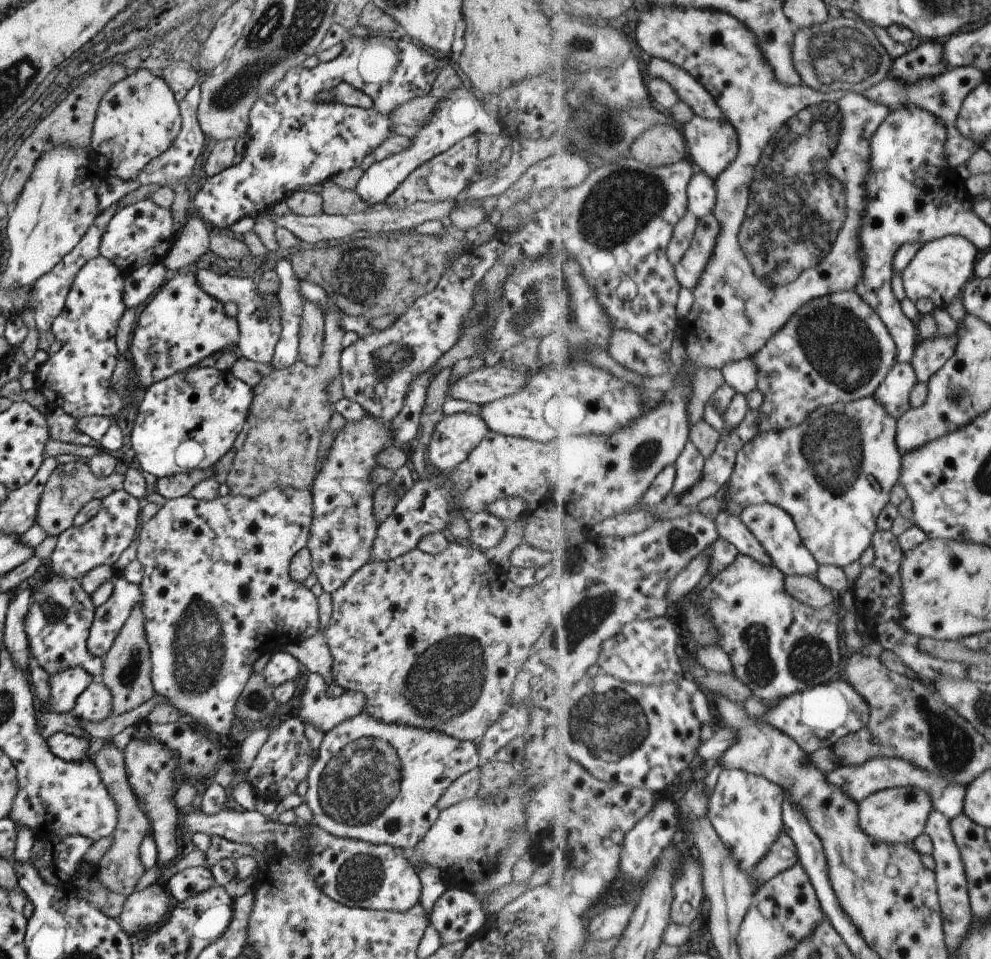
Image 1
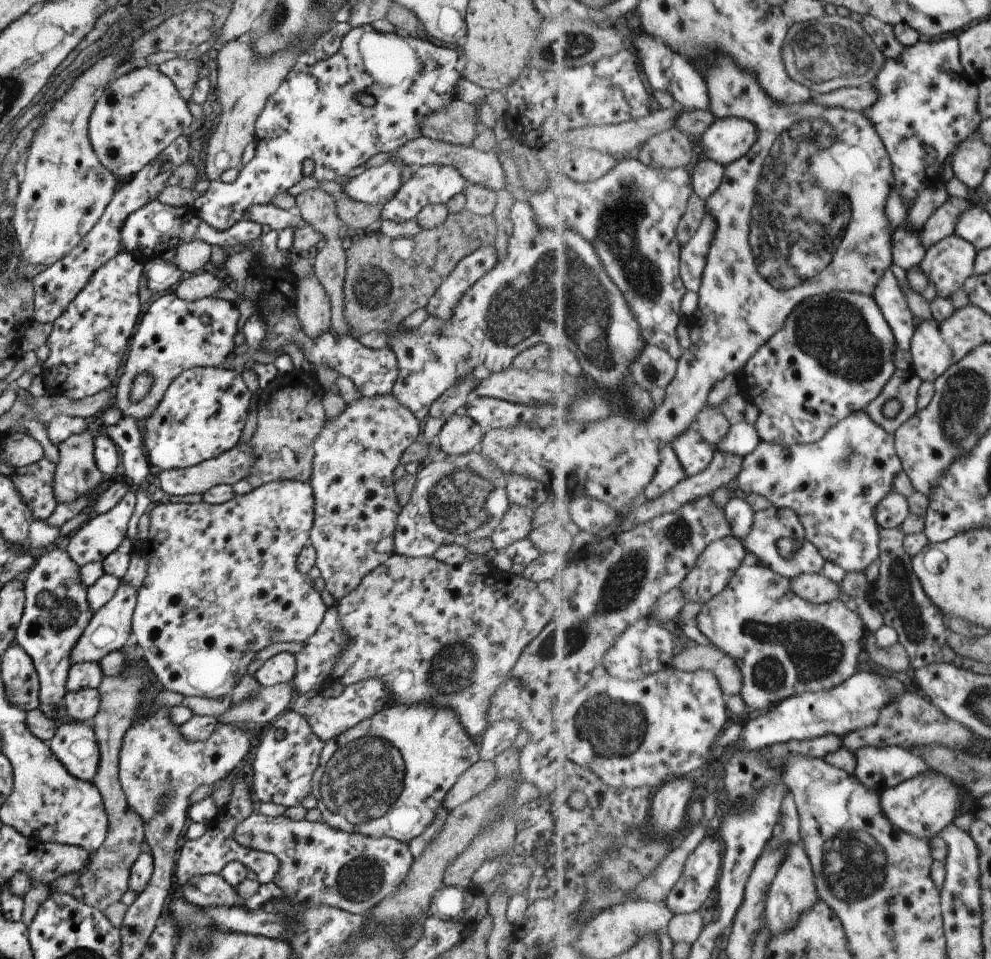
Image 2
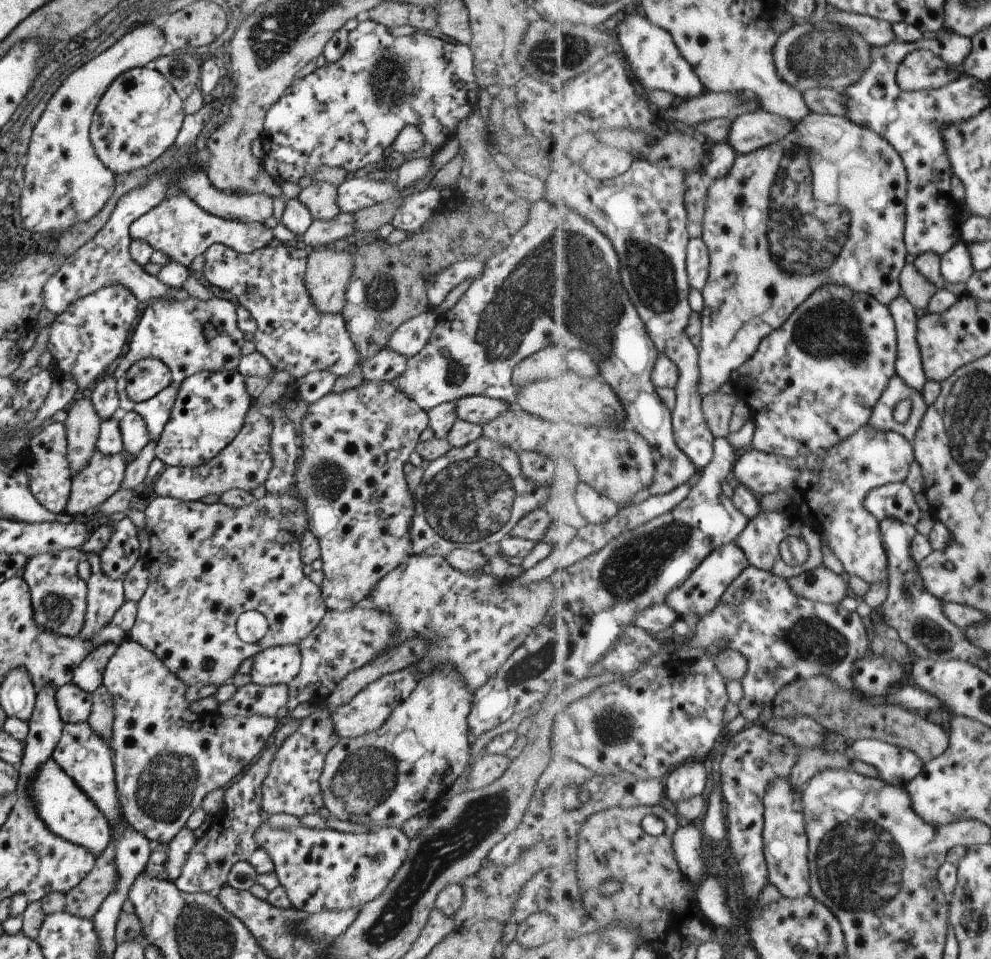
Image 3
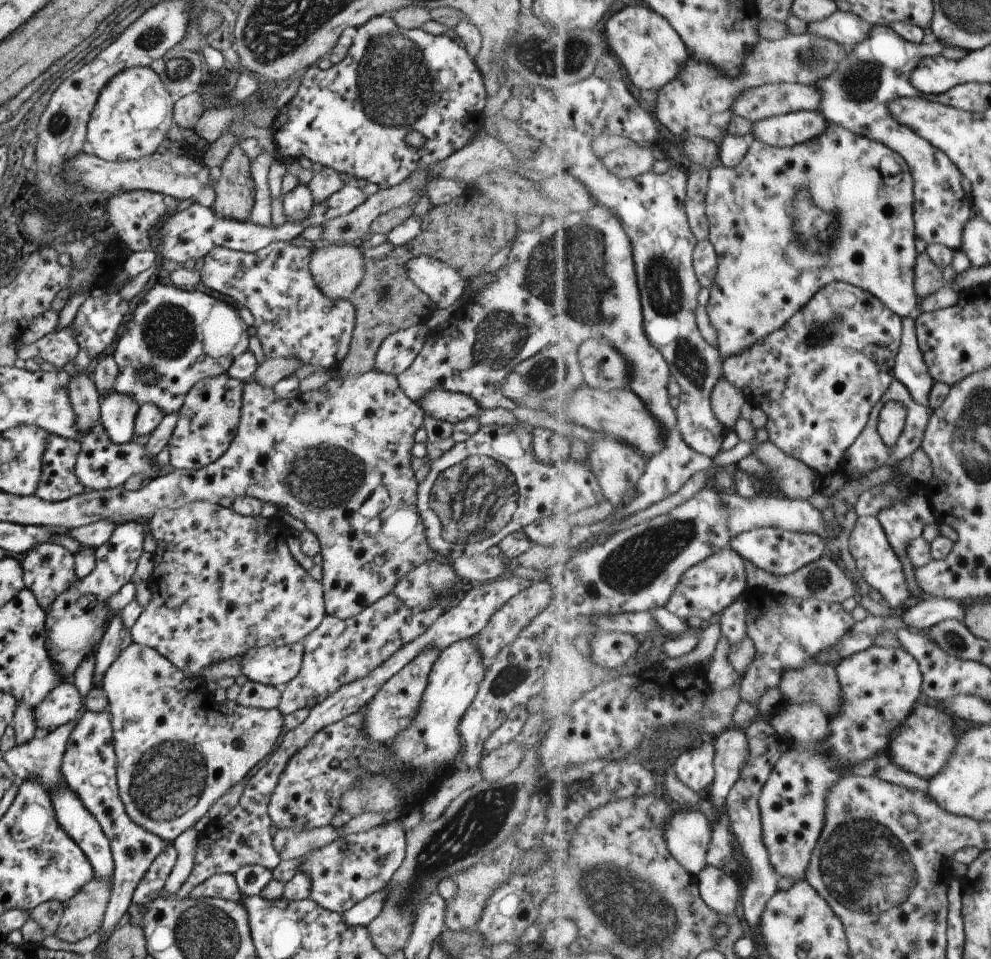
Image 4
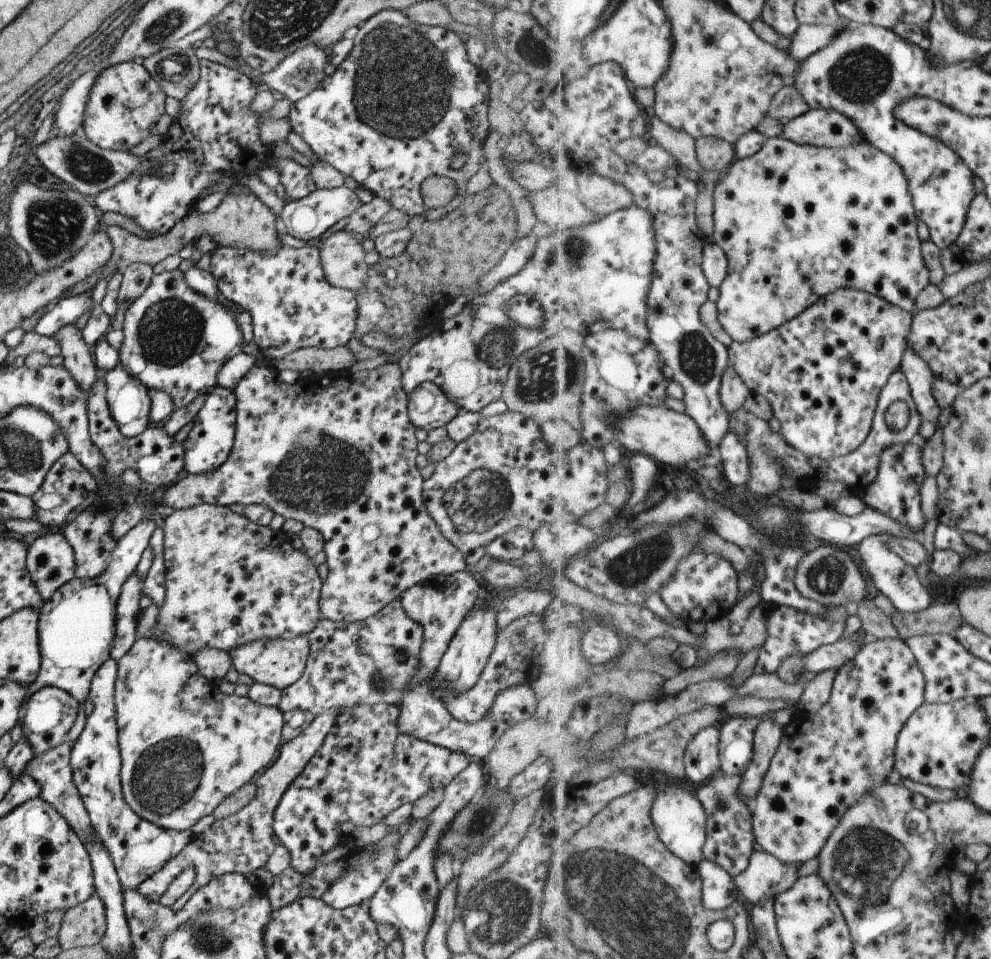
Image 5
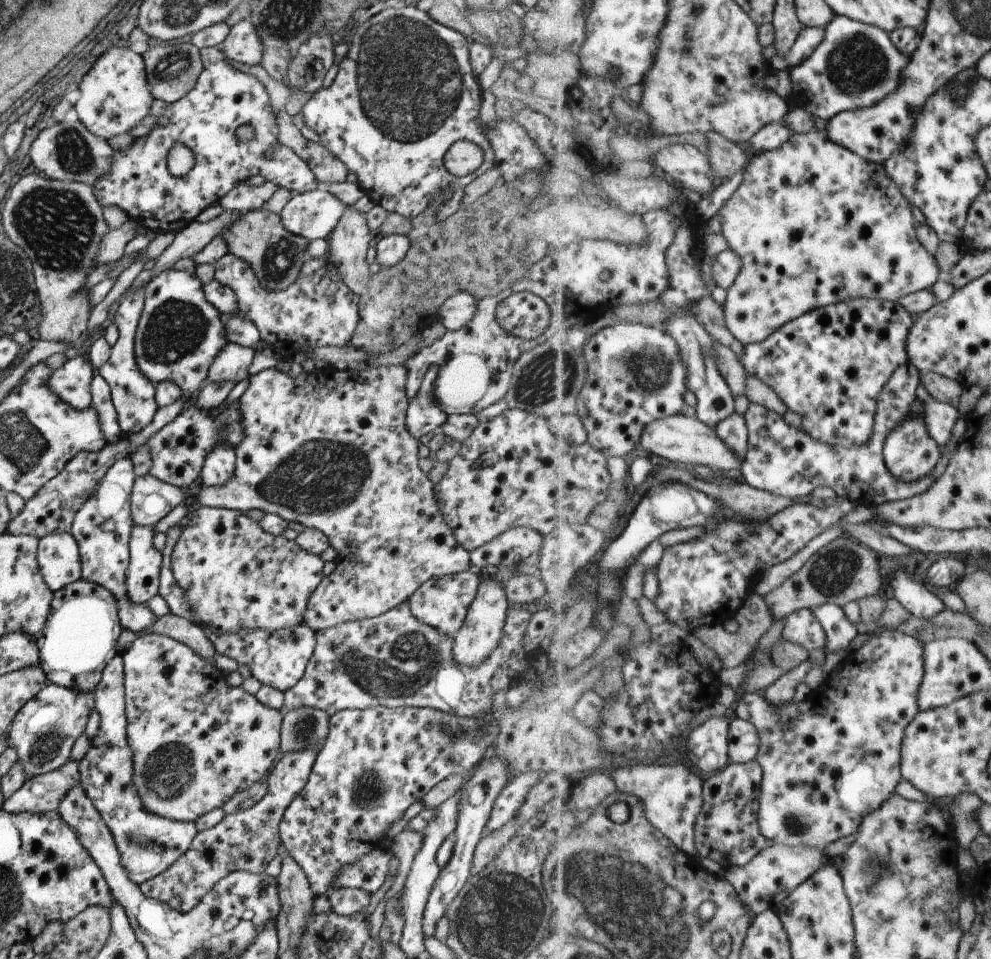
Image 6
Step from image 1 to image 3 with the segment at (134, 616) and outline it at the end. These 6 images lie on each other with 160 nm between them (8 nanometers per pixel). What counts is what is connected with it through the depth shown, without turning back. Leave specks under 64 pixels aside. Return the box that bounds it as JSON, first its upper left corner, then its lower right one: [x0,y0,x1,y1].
[63,685,118,920]

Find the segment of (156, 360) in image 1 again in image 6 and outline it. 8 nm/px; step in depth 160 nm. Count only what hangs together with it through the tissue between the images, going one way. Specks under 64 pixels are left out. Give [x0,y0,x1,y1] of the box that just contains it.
[134,269,228,402]

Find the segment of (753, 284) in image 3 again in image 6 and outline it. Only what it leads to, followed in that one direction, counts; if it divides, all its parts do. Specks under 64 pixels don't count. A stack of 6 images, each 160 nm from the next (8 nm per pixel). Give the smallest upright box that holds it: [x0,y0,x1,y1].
[716,130,942,345]

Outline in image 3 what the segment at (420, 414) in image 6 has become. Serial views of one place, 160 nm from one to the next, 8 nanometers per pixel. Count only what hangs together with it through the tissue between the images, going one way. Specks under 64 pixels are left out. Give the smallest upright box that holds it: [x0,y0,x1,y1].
[454,395,509,426]

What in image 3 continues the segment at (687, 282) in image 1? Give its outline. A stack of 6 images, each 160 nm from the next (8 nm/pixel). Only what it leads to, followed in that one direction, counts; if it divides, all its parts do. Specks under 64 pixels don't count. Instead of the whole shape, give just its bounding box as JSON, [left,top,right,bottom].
[687,237,710,292]

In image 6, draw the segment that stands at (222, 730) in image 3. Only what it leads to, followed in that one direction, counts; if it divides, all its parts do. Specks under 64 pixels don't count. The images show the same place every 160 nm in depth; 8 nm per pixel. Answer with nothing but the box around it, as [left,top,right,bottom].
[121,633,283,821]

